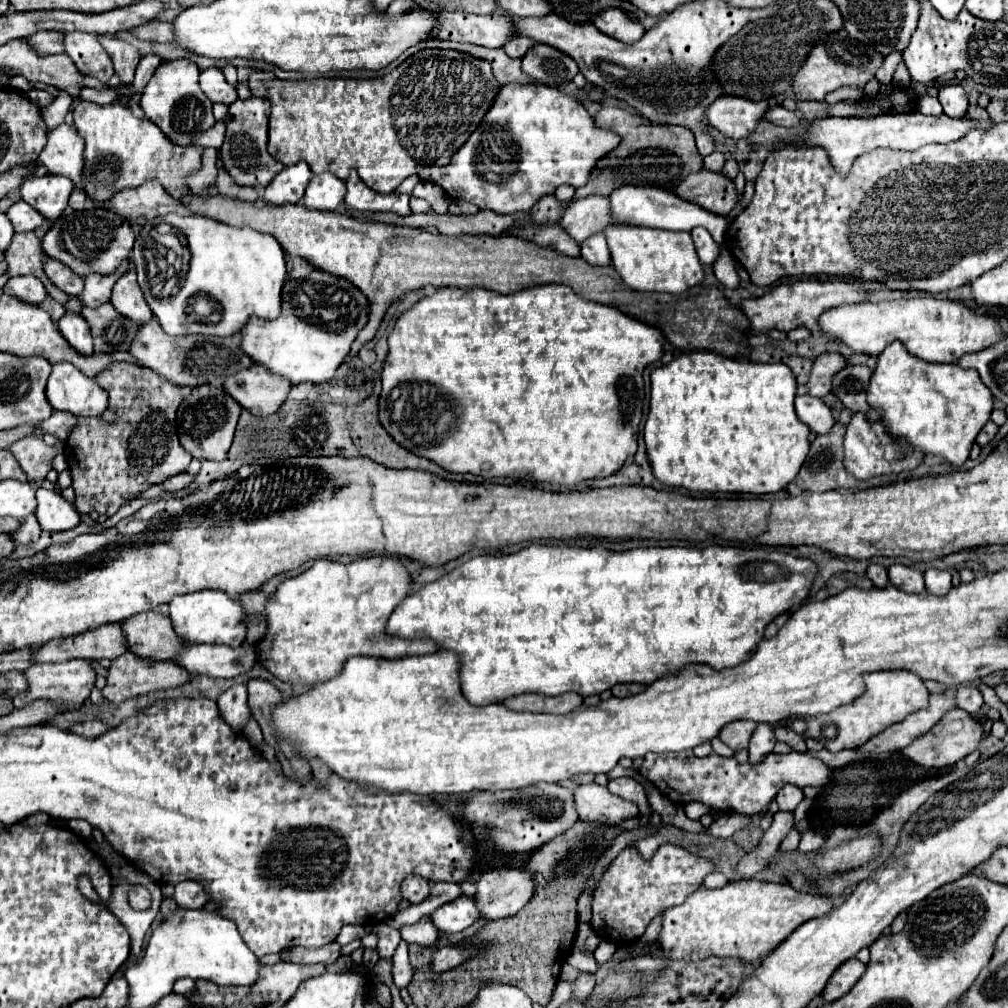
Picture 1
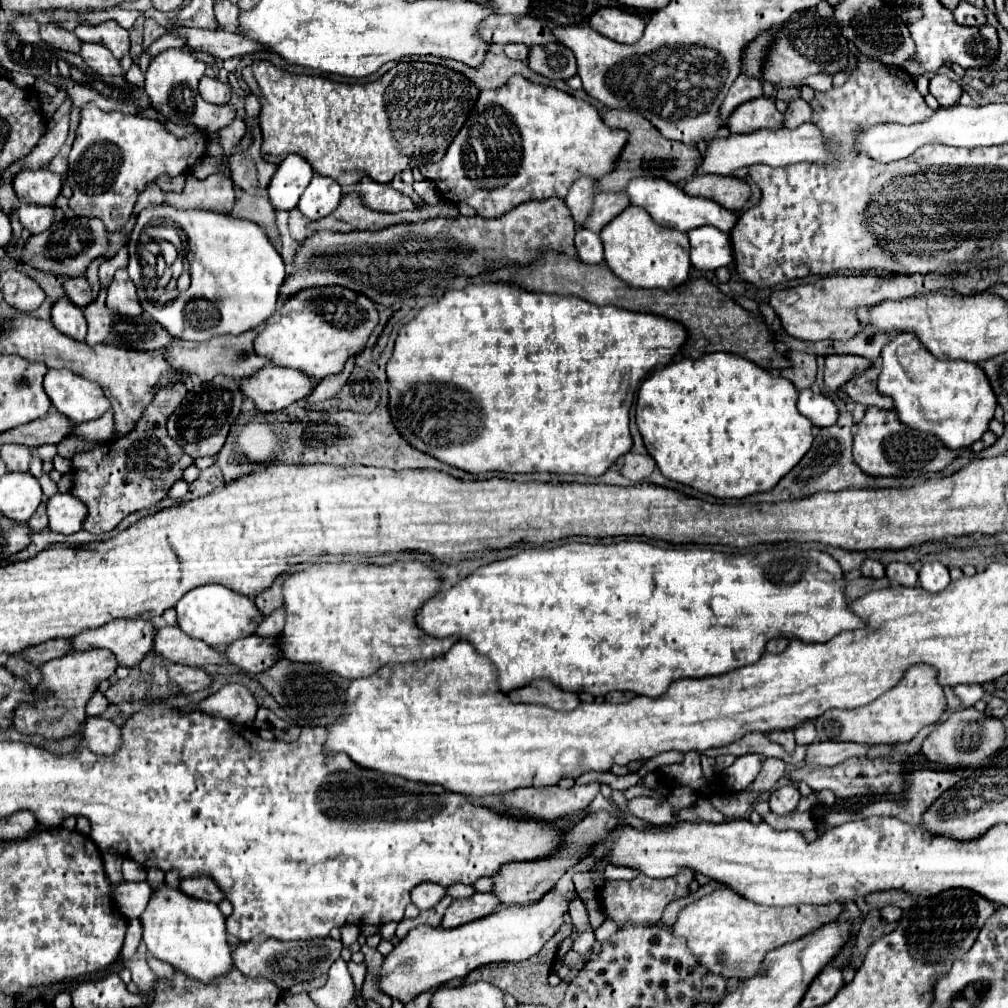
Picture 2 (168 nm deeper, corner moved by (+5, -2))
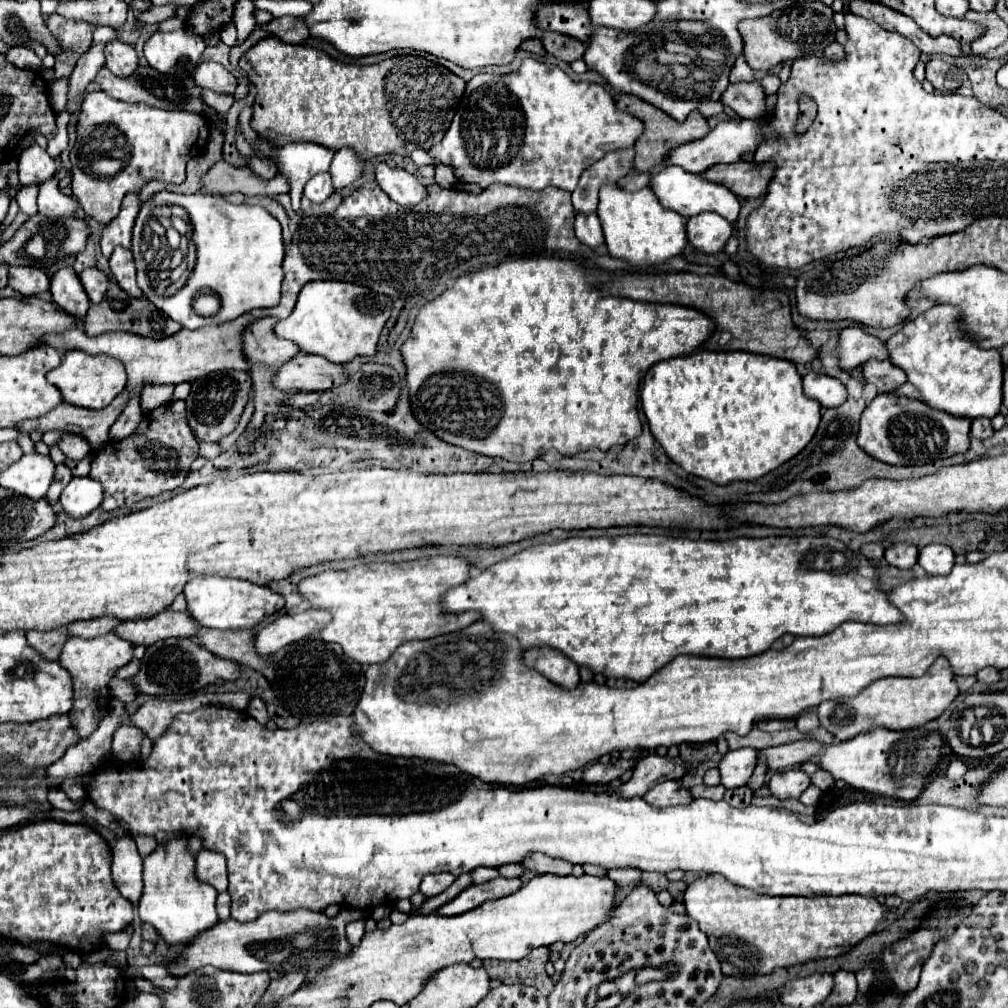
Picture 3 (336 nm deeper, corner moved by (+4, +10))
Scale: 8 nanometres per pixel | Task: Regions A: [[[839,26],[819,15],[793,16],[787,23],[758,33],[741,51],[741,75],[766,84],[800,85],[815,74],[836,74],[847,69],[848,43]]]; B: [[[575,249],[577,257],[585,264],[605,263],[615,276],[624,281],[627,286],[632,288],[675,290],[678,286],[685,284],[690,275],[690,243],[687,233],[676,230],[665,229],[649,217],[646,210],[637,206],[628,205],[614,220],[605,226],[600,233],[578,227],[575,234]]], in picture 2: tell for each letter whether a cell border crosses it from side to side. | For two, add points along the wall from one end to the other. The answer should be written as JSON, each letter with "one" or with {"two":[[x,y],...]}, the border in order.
{"A":{"two":[[785,23],[778,33],[766,59],[765,68],[762,73],[763,80]]},"B":{"two":[[599,233],[602,247],[604,260]]}}

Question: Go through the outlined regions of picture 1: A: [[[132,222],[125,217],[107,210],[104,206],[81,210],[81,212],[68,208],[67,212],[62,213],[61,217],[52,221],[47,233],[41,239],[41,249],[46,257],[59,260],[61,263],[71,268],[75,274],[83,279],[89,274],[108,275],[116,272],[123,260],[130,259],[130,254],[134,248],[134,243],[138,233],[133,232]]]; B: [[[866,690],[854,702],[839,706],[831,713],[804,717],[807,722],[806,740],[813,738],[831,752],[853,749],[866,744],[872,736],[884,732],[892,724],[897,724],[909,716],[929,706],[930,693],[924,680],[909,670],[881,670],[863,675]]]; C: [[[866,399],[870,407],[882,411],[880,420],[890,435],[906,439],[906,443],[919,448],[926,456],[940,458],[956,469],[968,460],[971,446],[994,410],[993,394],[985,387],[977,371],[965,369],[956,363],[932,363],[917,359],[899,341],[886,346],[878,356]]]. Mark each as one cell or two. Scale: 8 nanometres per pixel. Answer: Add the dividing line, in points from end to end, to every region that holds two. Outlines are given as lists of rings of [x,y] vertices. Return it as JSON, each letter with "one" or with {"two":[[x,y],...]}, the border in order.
{"A":"one","B":"one","C":"one"}

